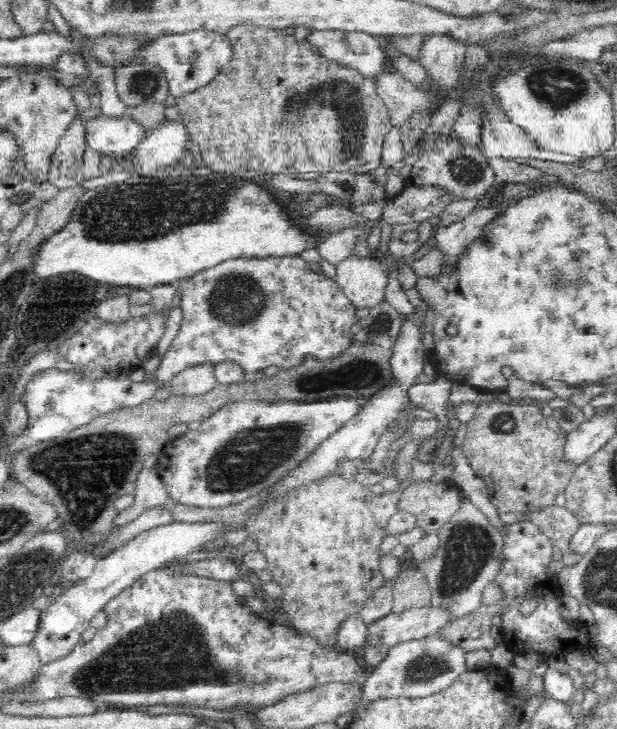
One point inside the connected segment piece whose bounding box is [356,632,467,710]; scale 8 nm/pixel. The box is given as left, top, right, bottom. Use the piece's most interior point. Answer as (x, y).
(420, 667)

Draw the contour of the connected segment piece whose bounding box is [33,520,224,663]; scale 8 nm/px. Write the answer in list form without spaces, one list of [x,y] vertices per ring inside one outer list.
[[[174,521],[171,524],[152,527],[150,532],[142,532],[116,549],[111,554],[97,560],[94,572],[86,580],[75,584],[64,584],[64,590],[49,606],[40,610],[38,628],[33,638],[34,646],[41,661],[52,662],[68,654],[81,642],[82,632],[91,626],[94,614],[116,598],[123,590],[130,588],[140,578],[157,569],[171,559],[182,557],[200,550],[199,547],[220,536],[220,525]]]

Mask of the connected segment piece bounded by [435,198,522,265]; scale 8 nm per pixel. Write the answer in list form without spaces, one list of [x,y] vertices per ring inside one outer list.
[[[518,198],[518,200],[505,201],[496,206],[480,207],[450,226],[438,226],[438,229],[435,230],[437,248],[444,251],[444,264],[453,265],[453,260],[464,251],[464,248],[482,235],[486,224],[492,222],[504,209],[521,200],[522,198]]]

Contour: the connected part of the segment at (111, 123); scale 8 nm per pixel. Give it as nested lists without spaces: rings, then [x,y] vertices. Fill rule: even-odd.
[[[91,113],[86,120],[87,147],[117,159],[141,143],[149,130],[130,116],[114,118]]]

